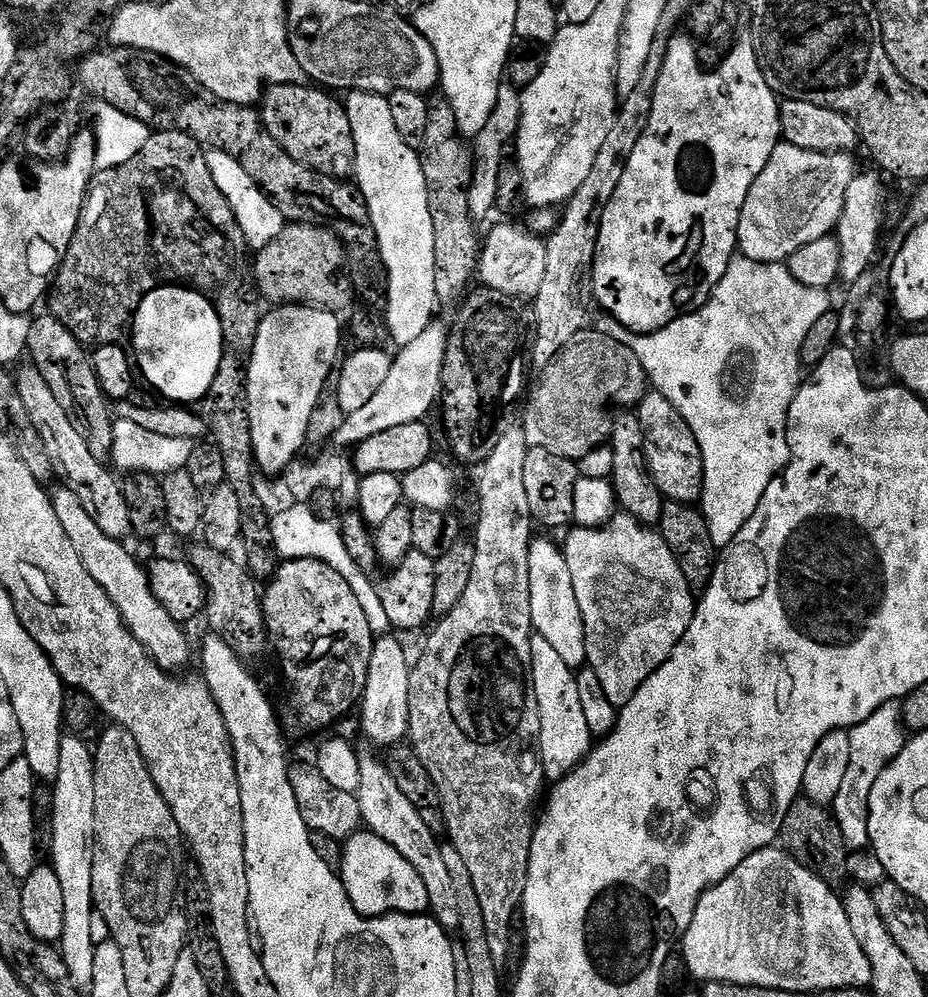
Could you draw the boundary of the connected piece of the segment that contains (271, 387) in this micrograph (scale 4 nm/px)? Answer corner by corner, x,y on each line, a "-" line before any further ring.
286,304
268,311
272,312
266,313
264,321
256,324
258,338
254,342
254,354
248,367
248,417
259,471
280,474
293,463
295,452
306,448
310,414
314,414
314,406
318,406
318,398
338,364
336,355
340,352
342,320
337,313
307,304

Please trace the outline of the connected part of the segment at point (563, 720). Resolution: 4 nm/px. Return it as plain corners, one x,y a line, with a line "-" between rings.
539,634
532,637
532,685
538,698
540,739
538,751
545,779
559,783
588,757
594,747
590,726
586,726
586,714
582,711
582,698
578,694
576,672
562,662
554,646

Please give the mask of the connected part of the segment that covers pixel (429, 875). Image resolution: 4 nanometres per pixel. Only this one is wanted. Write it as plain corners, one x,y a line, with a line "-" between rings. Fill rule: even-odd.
361,759
359,766
359,788
355,792
359,800
360,819
363,827
372,832
378,838
390,842
414,870
426,882
426,894
428,895
428,906
430,914
446,930
456,930
460,927
458,918
458,894
454,890
454,882
446,870
446,861
442,859
441,841
437,833
422,822
422,814
419,808
415,808
402,794
402,790
394,782
387,763
382,759

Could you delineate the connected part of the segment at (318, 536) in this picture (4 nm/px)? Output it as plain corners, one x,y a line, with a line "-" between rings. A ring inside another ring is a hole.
293,503
291,507
285,512
278,513
277,516
275,513
270,520
277,557
281,561
321,560
326,562
326,566
338,570
338,574
342,574
342,578
352,581
361,593
368,592
371,588
373,591
374,584
364,577
364,572
360,569
363,567
354,558
350,558
350,550
346,550
343,531
337,525
335,528
334,525
319,520
303,503

